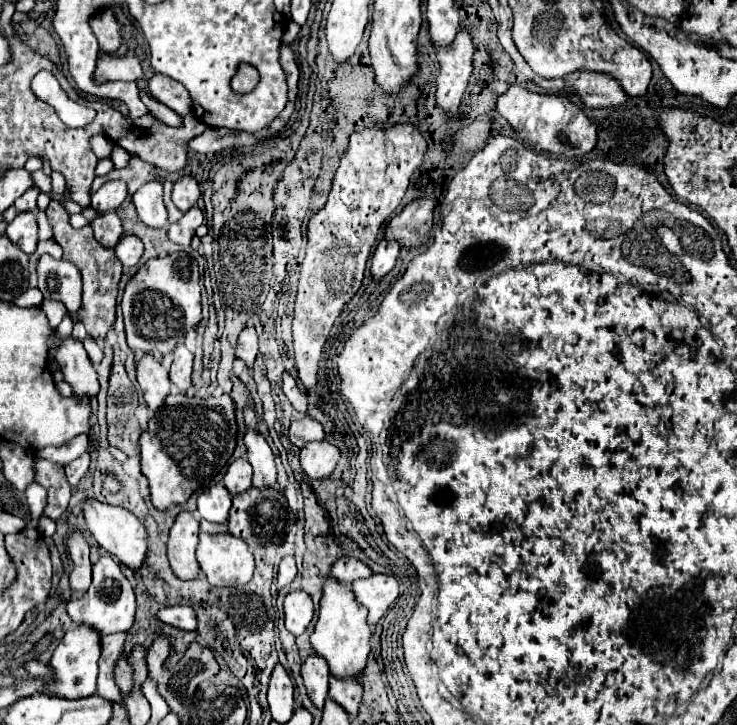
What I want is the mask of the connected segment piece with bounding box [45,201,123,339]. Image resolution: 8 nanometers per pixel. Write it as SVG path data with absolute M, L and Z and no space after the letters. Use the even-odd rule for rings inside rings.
M51 201L45 213L47 213L49 225L53 227L55 241L63 249L63 259L71 261L81 271L81 277L83 277L83 309L77 311L73 317L75 317L75 321L83 319L89 337L105 339L109 327L115 321L115 299L117 299L117 287L119 287L119 279L123 273L123 265L117 259L113 249L101 247L93 239L93 229L89 225L85 225L81 229L73 229L69 225L67 211L57 201Z

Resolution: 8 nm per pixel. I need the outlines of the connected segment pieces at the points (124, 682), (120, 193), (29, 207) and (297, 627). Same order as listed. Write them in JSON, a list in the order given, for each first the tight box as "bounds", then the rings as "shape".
[{"bounds":[115,655,133,691],"shape":[[[123,655],[121,661],[119,661],[119,665],[115,667],[115,681],[117,681],[117,685],[119,685],[121,691],[129,691],[131,689],[131,683],[133,683],[131,675],[133,675],[133,671],[131,671],[125,655]]]},{"bounds":[91,181,129,213],"shape":[[[107,181],[99,187],[99,191],[95,191],[91,195],[91,207],[99,213],[107,213],[107,211],[115,211],[125,197],[129,195],[127,191],[127,183],[125,181]]]},{"bounds":[15,185,39,211],"shape":[[[33,185],[29,187],[17,201],[15,201],[15,209],[17,211],[35,211],[37,209],[37,197],[39,197],[39,187]]]},{"bounds":[285,591,313,635],"shape":[[[291,591],[285,601],[285,627],[293,635],[301,635],[313,619],[313,601],[305,591]]]}]

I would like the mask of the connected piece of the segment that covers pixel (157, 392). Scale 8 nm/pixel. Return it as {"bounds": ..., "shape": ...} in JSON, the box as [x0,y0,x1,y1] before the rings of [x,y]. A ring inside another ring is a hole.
{"bounds":[137,353,171,411],"shape":[[[145,353],[137,361],[137,383],[141,385],[143,397],[151,411],[157,411],[161,407],[161,401],[165,401],[171,391],[167,369],[151,353]]]}

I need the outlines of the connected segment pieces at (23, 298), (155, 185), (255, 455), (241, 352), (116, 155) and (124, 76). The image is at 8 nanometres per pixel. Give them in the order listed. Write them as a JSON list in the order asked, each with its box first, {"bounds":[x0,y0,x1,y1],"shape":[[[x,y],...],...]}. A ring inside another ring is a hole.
[{"bounds":[14,288,43,308],"shape":[[[28,288],[25,292],[17,297],[14,303],[19,307],[32,308],[41,304],[43,295],[41,291],[36,288]]]},{"bounds":[131,181,167,227],"shape":[[[159,181],[145,183],[131,197],[143,223],[151,227],[163,227],[167,223],[167,209],[163,205],[163,185]]]},{"bounds":[245,427,277,489],"shape":[[[247,427],[245,445],[247,445],[247,459],[253,465],[253,485],[259,489],[277,485],[277,471],[275,471],[275,461],[273,461],[275,457],[265,437]]]},{"bounds":[237,325,259,367],"shape":[[[247,325],[247,327],[241,331],[239,341],[237,341],[237,357],[243,359],[243,361],[247,363],[247,367],[253,367],[257,349],[259,349],[259,343],[257,343],[255,327],[253,327],[253,325]]]},{"bounds":[111,144,131,168],"shape":[[[113,144],[111,159],[114,163],[114,168],[123,168],[128,165],[131,156],[120,146],[118,146],[117,144]]]},{"bounds":[97,53,143,81],"shape":[[[101,53],[101,59],[97,63],[97,79],[119,79],[119,81],[134,81],[143,79],[143,69],[139,59],[135,55],[107,55]]]}]

